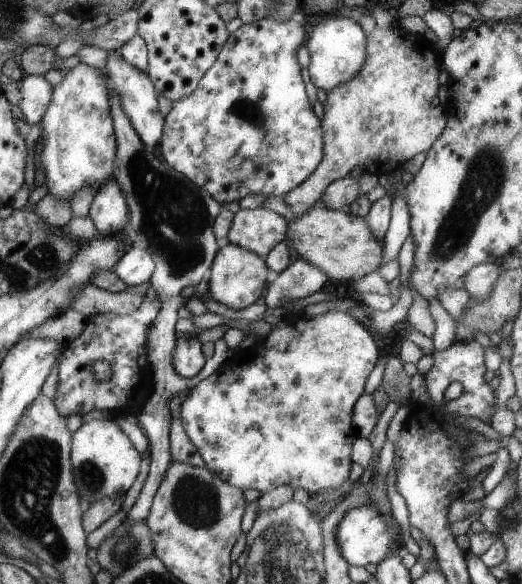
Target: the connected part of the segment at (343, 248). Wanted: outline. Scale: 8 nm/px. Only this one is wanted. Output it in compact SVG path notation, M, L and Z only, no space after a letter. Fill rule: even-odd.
M314 206L299 217L287 222L284 241L292 247L296 258L319 268L328 279L348 282L378 271L381 244L377 242L365 222L365 217L353 216L348 211L333 211Z

